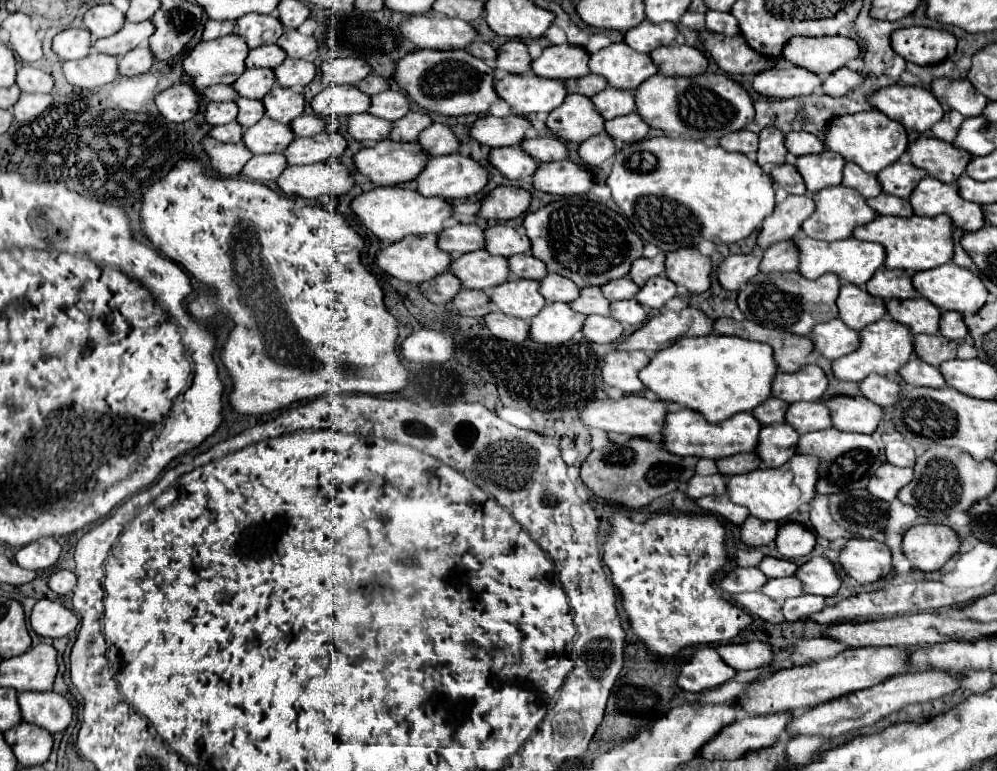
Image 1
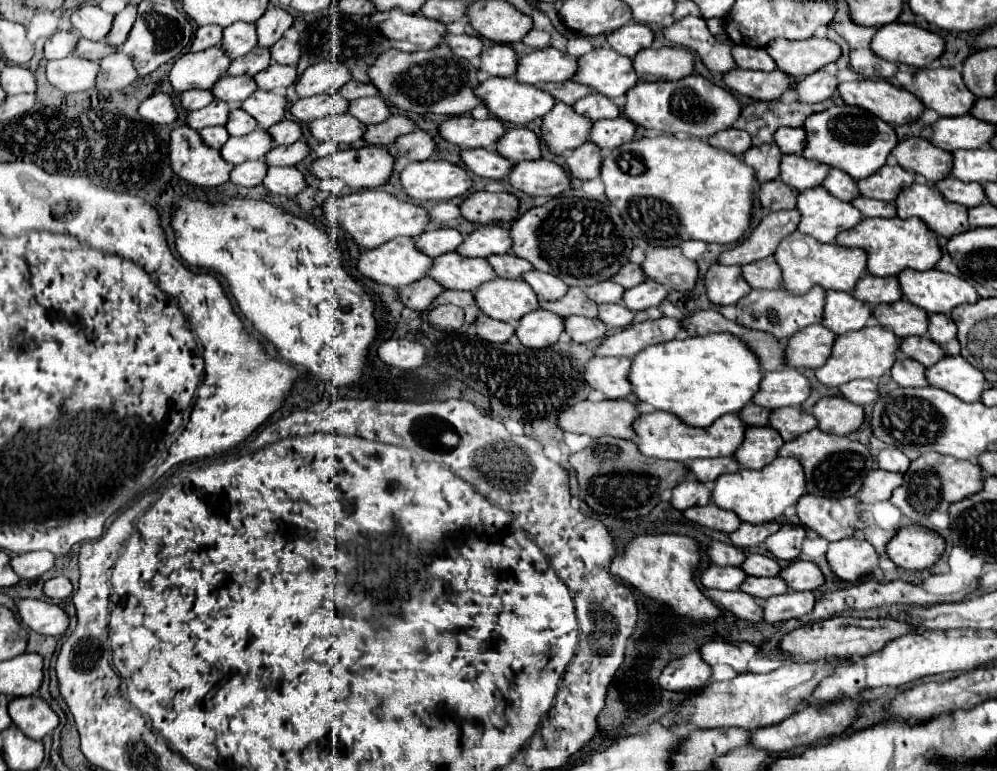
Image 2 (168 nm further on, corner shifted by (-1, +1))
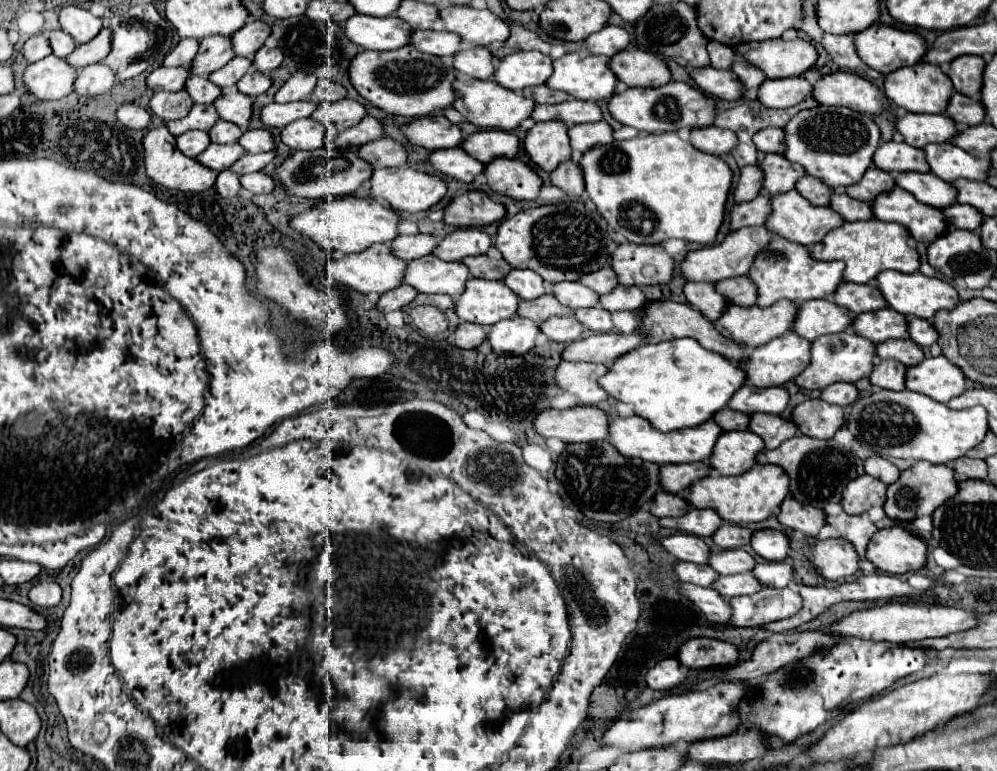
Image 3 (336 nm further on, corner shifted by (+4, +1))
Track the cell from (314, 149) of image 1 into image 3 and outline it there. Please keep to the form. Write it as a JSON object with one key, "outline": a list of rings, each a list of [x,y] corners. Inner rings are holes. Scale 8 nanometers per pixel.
{"outline":[[[261,152],[261,154],[245,154],[241,156],[237,162],[233,162],[229,166],[231,172],[243,176],[243,174],[251,174],[251,172],[257,172],[261,170],[265,164],[269,164],[273,160],[275,152]]]}

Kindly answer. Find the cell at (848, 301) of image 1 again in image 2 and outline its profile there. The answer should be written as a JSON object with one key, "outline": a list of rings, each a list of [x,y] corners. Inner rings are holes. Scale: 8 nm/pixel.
{"outline":[[[828,290],[822,324],[836,334],[866,328],[872,322],[872,304],[856,300],[850,292]]]}

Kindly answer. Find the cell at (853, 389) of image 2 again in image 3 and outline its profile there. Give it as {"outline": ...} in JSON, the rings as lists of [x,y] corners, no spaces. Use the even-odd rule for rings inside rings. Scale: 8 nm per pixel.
{"outline":[[[837,382],[837,384],[831,384],[827,386],[823,392],[821,392],[821,400],[825,400],[827,404],[837,404],[837,406],[847,406],[847,404],[853,404],[857,400],[857,388],[853,384],[847,384],[847,382]]]}

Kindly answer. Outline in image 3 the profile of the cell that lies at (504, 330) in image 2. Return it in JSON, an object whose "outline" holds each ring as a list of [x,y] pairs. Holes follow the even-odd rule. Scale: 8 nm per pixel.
{"outline":[[[461,322],[455,334],[449,336],[449,342],[461,350],[469,350],[469,348],[477,348],[483,342],[483,336],[487,336],[487,332],[485,328],[479,328],[479,324]]]}

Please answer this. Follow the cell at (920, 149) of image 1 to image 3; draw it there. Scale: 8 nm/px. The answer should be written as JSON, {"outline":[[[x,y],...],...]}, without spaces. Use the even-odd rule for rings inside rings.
{"outline":[[[885,142],[873,154],[873,164],[885,172],[929,172],[927,160],[919,148],[913,148],[905,142]]]}

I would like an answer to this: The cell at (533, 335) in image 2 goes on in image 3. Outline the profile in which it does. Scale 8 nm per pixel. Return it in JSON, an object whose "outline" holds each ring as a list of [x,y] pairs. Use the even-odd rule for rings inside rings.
{"outline":[[[515,316],[511,320],[501,320],[499,324],[493,324],[485,340],[497,354],[521,356],[533,348],[537,334],[539,326],[533,320]]]}

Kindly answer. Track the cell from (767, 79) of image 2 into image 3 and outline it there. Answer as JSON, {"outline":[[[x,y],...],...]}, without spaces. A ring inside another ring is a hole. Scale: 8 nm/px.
{"outline":[[[711,66],[705,68],[693,68],[689,70],[689,76],[693,78],[695,86],[709,94],[723,100],[739,100],[741,98],[741,84],[731,70],[717,70]]]}

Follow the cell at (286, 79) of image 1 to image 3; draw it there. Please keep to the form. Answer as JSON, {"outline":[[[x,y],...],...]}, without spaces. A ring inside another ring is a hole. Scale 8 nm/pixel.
{"outline":[[[249,70],[239,82],[237,82],[237,88],[239,92],[243,92],[245,96],[259,96],[263,92],[267,92],[267,88],[271,86],[271,78],[267,74],[259,74],[255,70]]]}

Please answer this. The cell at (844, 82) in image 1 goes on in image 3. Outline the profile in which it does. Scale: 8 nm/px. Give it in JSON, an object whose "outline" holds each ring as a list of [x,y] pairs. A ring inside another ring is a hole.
{"outline":[[[803,78],[765,80],[757,90],[757,100],[767,108],[791,108],[811,96],[811,84]]]}

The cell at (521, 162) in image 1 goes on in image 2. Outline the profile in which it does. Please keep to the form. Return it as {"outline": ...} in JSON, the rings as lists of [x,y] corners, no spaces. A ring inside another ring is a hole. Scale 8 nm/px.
{"outline":[[[488,148],[462,150],[462,160],[468,170],[472,170],[482,178],[492,178],[492,180],[506,178],[514,168],[514,162],[504,158],[500,152]]]}

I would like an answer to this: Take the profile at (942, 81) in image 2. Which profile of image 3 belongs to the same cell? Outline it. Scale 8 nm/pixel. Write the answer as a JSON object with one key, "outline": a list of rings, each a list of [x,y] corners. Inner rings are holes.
{"outline":[[[915,64],[915,66],[907,66],[907,68],[899,68],[891,74],[887,74],[885,84],[883,84],[883,92],[887,94],[887,98],[895,104],[905,108],[907,112],[912,113],[944,113],[947,108],[947,100],[951,98],[951,80],[941,72],[939,66],[935,64]]]}

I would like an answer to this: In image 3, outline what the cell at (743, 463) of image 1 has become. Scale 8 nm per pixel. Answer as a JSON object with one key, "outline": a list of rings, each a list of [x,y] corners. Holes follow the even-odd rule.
{"outline":[[[691,462],[691,464],[663,464],[659,468],[659,484],[663,490],[671,494],[681,494],[695,480],[711,474],[707,462]]]}

